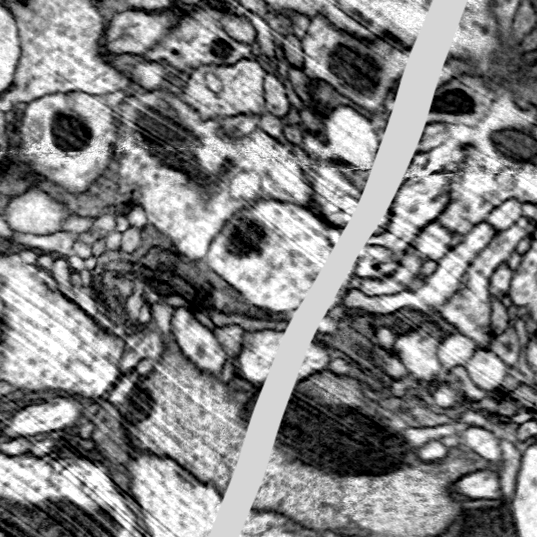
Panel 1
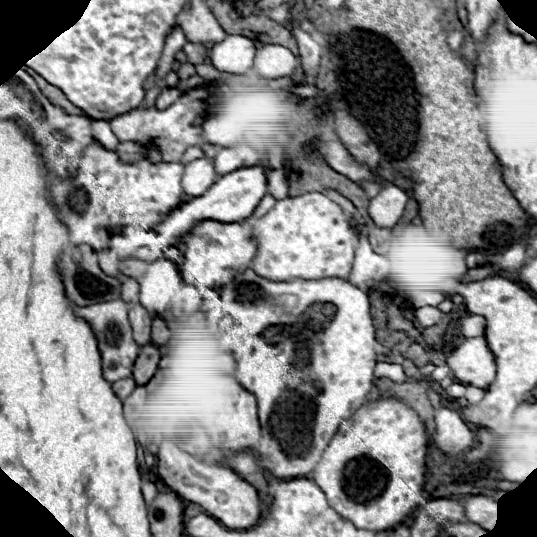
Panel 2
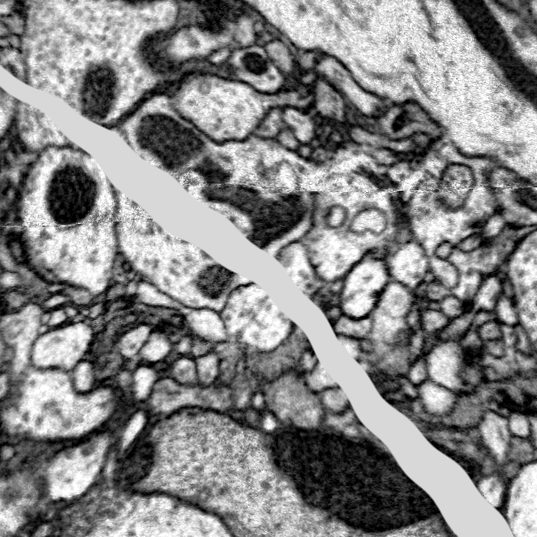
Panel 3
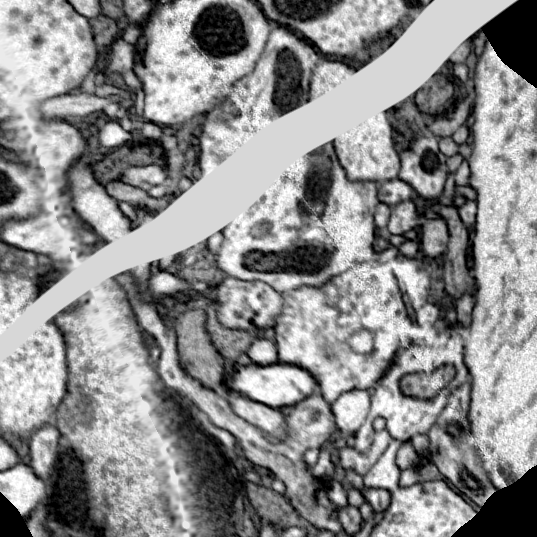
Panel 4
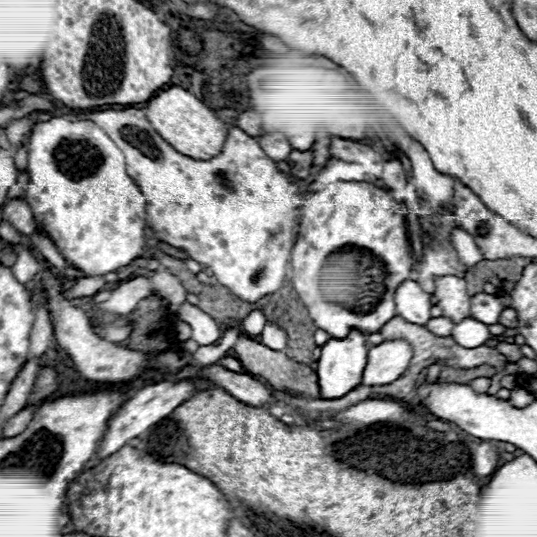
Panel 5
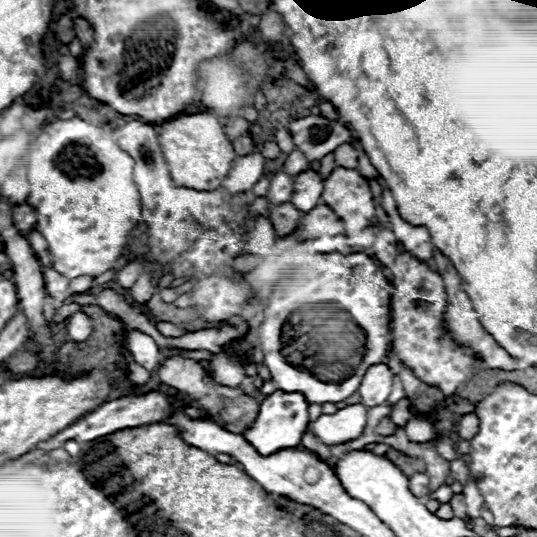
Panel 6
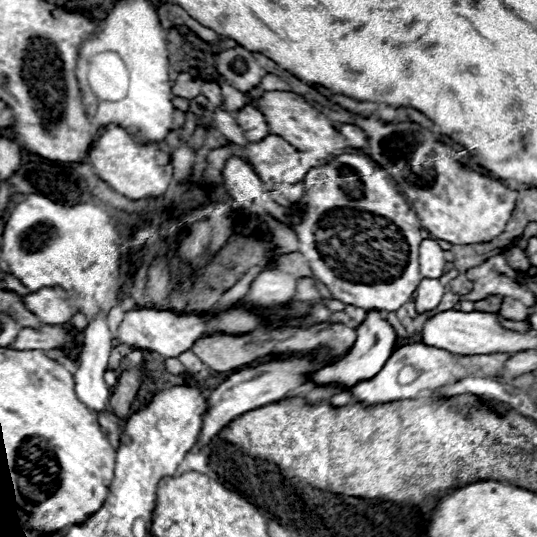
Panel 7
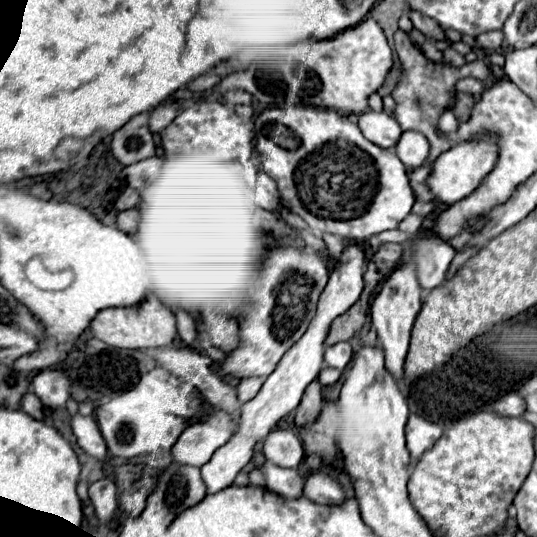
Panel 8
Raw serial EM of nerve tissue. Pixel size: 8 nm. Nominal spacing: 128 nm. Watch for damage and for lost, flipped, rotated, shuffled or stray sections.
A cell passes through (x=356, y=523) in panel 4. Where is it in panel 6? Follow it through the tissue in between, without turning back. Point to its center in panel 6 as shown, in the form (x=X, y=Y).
(x=460, y=472)

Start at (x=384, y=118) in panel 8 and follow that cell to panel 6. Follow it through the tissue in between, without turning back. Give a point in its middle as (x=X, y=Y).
(x=376, y=385)

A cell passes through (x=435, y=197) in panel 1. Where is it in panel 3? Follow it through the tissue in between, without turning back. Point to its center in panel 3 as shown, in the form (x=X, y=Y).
(x=368, y=278)

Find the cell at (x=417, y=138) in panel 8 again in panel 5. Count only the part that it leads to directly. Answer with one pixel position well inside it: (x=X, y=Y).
(x=387, y=361)

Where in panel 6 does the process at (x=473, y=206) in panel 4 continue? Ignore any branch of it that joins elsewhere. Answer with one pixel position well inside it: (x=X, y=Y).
(x=345, y=157)

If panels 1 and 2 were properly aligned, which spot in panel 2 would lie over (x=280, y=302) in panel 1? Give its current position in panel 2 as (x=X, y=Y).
(x=328, y=204)

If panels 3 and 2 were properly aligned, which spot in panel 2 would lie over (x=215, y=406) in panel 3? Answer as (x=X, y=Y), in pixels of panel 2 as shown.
(x=414, y=214)

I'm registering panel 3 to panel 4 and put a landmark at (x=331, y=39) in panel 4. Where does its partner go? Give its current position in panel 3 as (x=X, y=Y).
(x=154, y=74)

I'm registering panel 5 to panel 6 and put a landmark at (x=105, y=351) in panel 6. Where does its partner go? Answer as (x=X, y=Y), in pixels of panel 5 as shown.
(x=157, y=332)

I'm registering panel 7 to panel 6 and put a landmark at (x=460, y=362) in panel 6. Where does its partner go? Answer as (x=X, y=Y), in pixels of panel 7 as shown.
(x=482, y=207)

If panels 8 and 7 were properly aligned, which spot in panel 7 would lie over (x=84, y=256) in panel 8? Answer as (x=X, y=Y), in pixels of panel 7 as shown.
(x=139, y=88)

